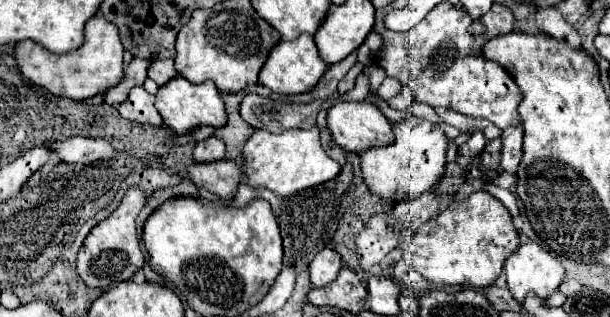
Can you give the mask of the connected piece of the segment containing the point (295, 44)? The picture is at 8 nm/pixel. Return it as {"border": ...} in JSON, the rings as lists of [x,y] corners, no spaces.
{"border":[[[303,34],[291,42],[281,40],[271,50],[271,56],[267,56],[267,64],[263,64],[263,70],[259,72],[259,84],[267,86],[271,92],[277,94],[301,94],[301,92],[309,92],[319,82],[325,68],[327,64],[321,60],[313,36]]]}

